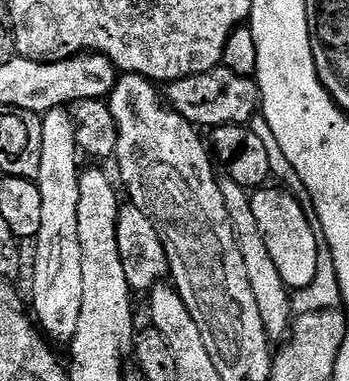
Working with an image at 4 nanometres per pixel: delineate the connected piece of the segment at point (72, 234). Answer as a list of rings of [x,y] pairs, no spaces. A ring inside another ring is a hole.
[[[64,108],[49,110],[43,115],[43,120],[42,164],[38,168],[38,176],[34,179],[36,186],[42,192],[42,228],[38,228],[38,236],[34,240],[36,259],[32,262],[30,310],[39,329],[53,343],[68,344],[71,343],[74,332],[78,328],[78,312],[82,312],[82,244],[78,240],[78,188],[82,166],[76,163],[76,154],[78,155],[76,120],[71,113]]]

